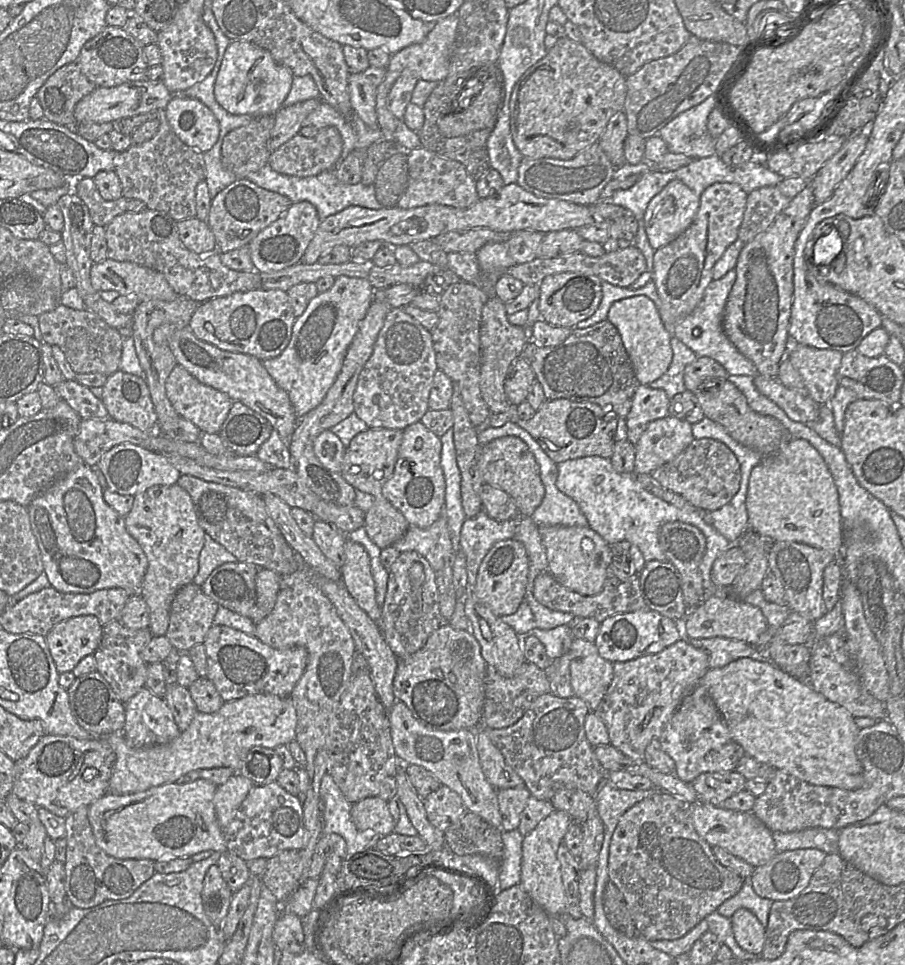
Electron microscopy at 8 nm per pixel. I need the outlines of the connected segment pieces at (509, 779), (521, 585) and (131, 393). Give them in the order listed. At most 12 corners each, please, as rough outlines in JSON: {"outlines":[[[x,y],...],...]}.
{"outlines":[[[486,729],[476,735],[480,765],[496,789],[524,788]],[[495,543],[472,595],[499,617],[525,597],[525,546]],[[117,370],[101,400],[110,419],[156,431],[144,378]]]}

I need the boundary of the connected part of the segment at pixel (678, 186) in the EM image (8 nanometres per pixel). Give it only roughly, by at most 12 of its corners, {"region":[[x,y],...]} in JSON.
{"region":[[668,183],[644,214],[657,250],[693,223],[700,195]]}

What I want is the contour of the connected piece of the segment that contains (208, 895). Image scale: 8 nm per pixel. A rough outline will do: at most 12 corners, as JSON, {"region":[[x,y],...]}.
{"region":[[218,866],[203,881],[206,915],[221,935],[233,891]]}

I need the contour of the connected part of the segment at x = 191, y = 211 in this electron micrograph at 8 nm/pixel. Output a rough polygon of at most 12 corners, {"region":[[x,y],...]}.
{"region":[[158,110],[150,140],[114,158],[123,197],[194,218],[203,153]]}

